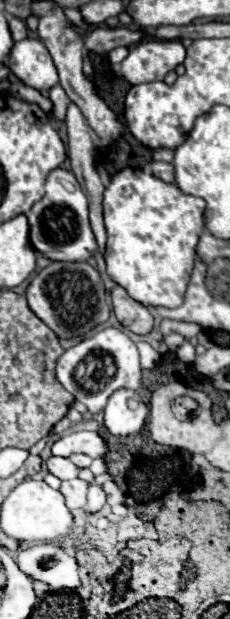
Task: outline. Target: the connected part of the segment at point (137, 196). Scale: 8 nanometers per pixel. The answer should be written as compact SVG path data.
M124 168L112 176L110 186L104 192L104 222L108 232L104 258L110 278L144 306L180 306L194 266L196 244L204 230L204 206L206 202L202 198L182 194L174 184L166 184L138 168Z

